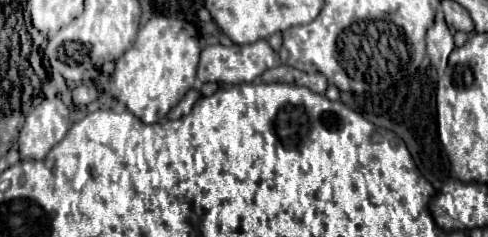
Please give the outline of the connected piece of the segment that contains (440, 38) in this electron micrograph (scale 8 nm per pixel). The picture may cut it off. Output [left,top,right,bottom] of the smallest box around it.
[426,17,454,73]

